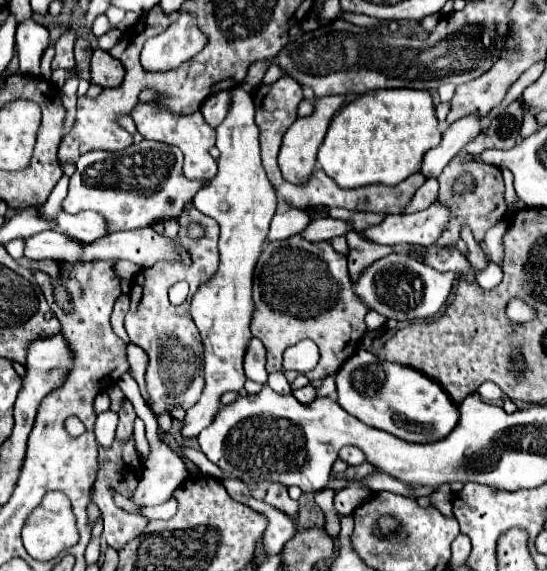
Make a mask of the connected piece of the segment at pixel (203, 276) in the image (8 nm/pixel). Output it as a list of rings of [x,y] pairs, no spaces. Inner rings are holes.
[[[193,203],[185,207],[185,211],[179,215],[179,239],[183,247],[189,247],[189,253],[193,257],[191,267],[183,265],[167,265],[167,263],[157,263],[149,269],[141,269],[139,275],[131,283],[131,309],[125,317],[125,329],[131,339],[131,343],[139,345],[141,349],[147,351],[149,355],[149,367],[145,373],[145,389],[149,395],[149,407],[155,415],[161,415],[163,411],[169,411],[169,395],[181,393],[189,389],[189,383],[193,377],[201,375],[203,371],[203,343],[199,337],[199,329],[195,327],[195,321],[191,317],[189,305],[195,295],[195,291],[207,283],[219,269],[219,251],[217,251],[217,239],[219,239],[219,225],[215,219],[199,213]],[[191,223],[199,223],[205,233],[199,239],[191,239],[185,231]],[[177,281],[187,281],[191,285],[191,293],[187,301],[179,307],[169,303],[167,291],[171,285]]]

